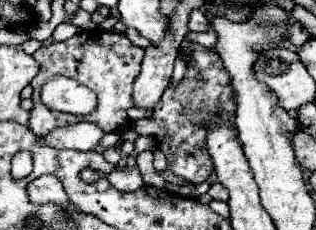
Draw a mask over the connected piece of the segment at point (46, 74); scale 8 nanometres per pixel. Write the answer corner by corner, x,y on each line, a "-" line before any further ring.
81,30
73,38
63,40
63,42
53,42
49,48
39,48
33,58
39,64
39,72
33,78
33,110
29,112
29,128
37,136
45,136
53,126
51,126
51,112
41,104
41,86
53,78
53,76
67,76
77,80
79,84
85,84
97,94
97,110
87,116
89,122
99,124
105,132
125,128
129,122
127,110
133,106
131,104
131,84
135,76
141,70
141,60
143,60
143,48
137,48
127,40
125,34
119,32
107,32
107,30

